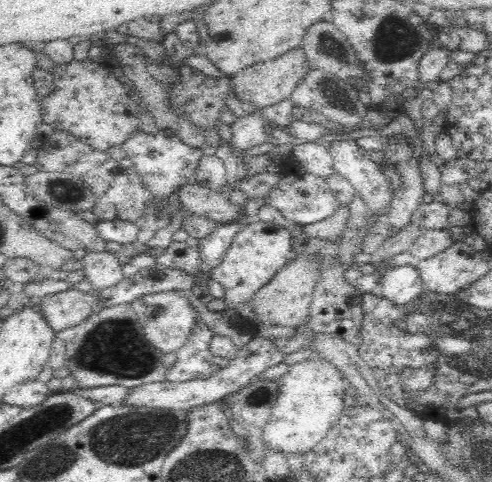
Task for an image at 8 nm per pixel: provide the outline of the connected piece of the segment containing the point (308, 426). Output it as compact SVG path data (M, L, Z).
M324 356L294 363L276 383L279 396L272 406L268 424L259 436L268 449L278 454L304 454L314 448L318 440L324 440L328 430L340 420L345 406L344 395L351 389L340 371Z

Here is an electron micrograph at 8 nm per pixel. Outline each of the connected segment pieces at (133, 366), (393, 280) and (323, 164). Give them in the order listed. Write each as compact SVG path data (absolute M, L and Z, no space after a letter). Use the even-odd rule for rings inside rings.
M130 303L97 308L86 320L72 328L60 330L55 337L65 342L64 367L74 379L74 386L98 388L120 385L132 389L165 380L168 368L162 363L164 353L146 340Z
M415 263L391 268L380 283L380 294L391 304L408 304L425 290Z
M320 142L298 144L290 154L300 162L306 172L325 179L335 172L329 150Z

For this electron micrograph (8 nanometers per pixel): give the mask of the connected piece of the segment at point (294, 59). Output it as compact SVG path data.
M296 48L292 52L286 52L284 56L278 56L275 60L270 62L262 62L240 70L238 74L231 77L232 88L234 94L238 98L242 98L252 105L255 105L259 110L264 106L274 106L281 100L291 98L294 88L304 80L304 76L314 68L312 62L309 62L304 56L302 48Z

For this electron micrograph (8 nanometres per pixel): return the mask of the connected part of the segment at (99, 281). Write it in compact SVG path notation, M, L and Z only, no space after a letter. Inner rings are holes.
M107 250L88 252L82 261L85 278L93 284L94 293L114 286L124 278L122 274L124 262L120 253Z

